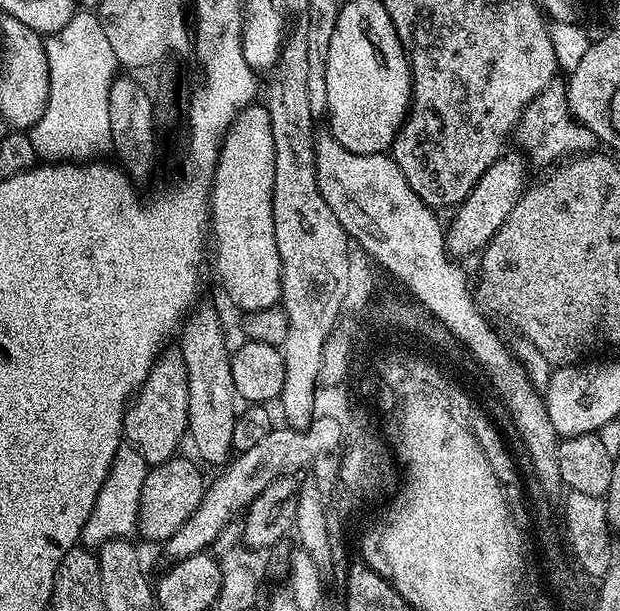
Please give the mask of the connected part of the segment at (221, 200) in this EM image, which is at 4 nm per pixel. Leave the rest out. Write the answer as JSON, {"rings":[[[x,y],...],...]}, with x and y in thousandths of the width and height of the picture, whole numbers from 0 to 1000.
{"rings":[[[410,170],[385,183],[353,247],[345,296],[340,300],[340,370],[344,403],[350,406],[350,445],[368,488],[402,514],[452,496],[455,435],[444,393],[439,321],[442,311],[444,239],[437,188],[429,172]]]}

